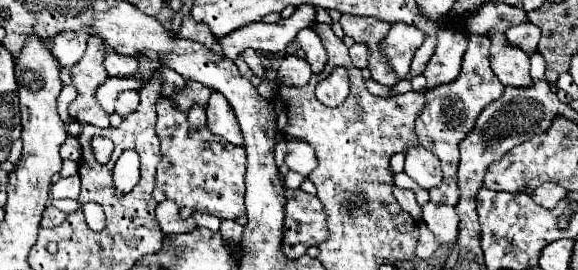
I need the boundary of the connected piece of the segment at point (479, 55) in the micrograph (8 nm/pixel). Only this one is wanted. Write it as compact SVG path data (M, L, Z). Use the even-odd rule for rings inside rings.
M478 35L470 37L460 77L450 85L438 85L436 89L428 89L424 95L426 103L424 103L424 109L420 111L420 117L416 119L416 135L420 145L432 151L440 159L442 173L444 173L442 185L430 191L430 201L434 203L444 203L452 207L458 203L460 199L460 191L456 185L458 145L474 129L478 113L482 113L482 109L492 101L496 101L504 91L504 85L496 79L496 75L490 69L488 51L490 51L490 43L486 37L478 37Z

